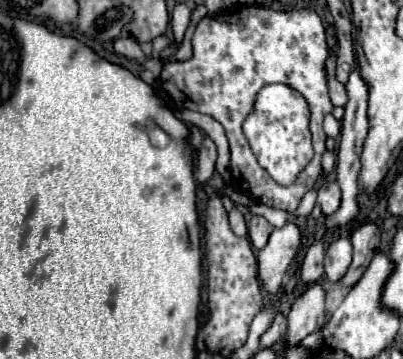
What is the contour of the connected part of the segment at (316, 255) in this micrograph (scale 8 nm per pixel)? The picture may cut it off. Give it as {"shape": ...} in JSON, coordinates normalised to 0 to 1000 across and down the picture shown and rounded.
{"shape":[[[782,666],[772,677],[772,688],[762,694],[762,710],[752,721],[747,738],[747,777],[757,788],[767,783],[787,783],[801,772],[801,710],[806,710],[806,688],[797,666]]]}

